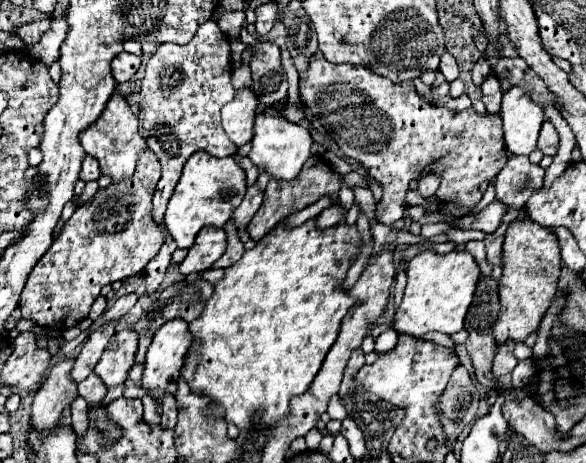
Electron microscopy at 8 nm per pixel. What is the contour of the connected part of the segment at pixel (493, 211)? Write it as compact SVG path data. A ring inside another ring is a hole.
M494 200L492 204L488 204L476 216L464 216L462 220L458 220L458 228L462 228L462 230L470 230L472 228L472 230L482 230L486 234L492 234L500 226L500 220L502 220L504 214L506 214L504 204Z

